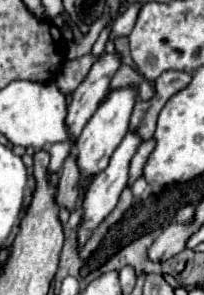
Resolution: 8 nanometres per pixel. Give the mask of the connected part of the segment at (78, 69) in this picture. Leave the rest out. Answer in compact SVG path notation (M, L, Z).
M84 55L84 57L78 57L78 59L72 59L72 61L66 61L60 77L56 79L56 85L58 89L62 89L64 95L70 95L76 91L76 87L86 79L86 75L90 73L92 65L96 61L100 61L102 55Z

